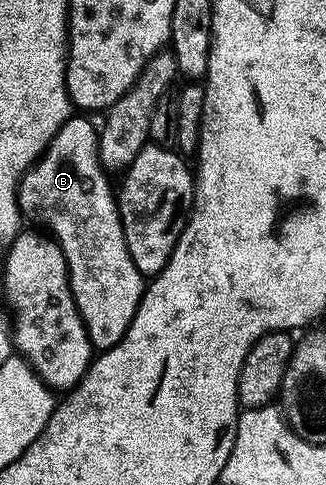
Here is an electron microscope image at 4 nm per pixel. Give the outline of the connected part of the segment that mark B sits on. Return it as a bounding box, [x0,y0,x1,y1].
[18,116,144,351]

